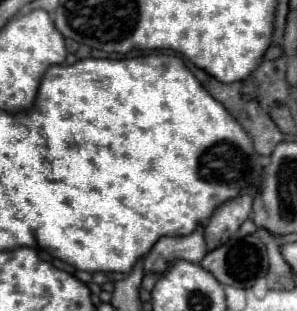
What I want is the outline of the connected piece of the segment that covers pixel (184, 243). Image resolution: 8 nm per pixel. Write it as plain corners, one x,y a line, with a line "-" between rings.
200,224
188,236
164,236
144,258
144,272
164,272
174,260
200,262
208,252
204,238
204,224

